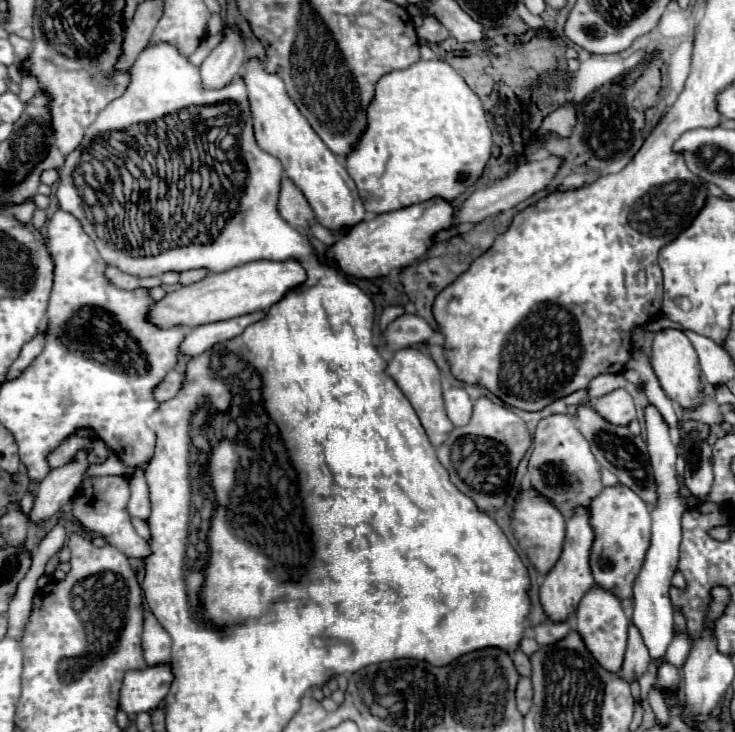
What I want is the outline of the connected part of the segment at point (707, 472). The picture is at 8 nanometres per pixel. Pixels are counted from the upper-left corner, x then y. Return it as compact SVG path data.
M702 458L696 466L694 472L688 474L688 478L684 478L686 488L690 490L692 496L696 498L706 498L710 494L712 482L714 482L714 474L712 474L712 462L708 458Z

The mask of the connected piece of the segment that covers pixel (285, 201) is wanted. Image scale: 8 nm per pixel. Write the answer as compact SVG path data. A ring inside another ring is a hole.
M284 178L282 180L282 190L280 190L280 202L278 202L278 210L280 216L290 222L296 228L310 228L312 224L316 224L314 212L306 200L306 196L298 190L298 186L290 180Z

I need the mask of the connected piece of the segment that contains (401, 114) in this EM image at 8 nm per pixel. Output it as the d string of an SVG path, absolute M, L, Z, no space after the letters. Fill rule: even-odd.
M418 60L406 70L394 70L380 78L376 96L368 106L368 128L356 150L348 154L346 170L356 182L364 208L374 214L400 210L432 196L456 200L480 176L490 158L492 130L486 122L482 100L472 92L464 78L444 60Z

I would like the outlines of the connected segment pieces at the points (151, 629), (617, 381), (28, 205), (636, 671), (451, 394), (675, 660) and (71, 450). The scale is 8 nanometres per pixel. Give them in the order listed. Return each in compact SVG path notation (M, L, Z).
M146 612L144 614L144 634L142 634L142 652L144 652L144 660L148 666L164 664L170 660L168 642L172 642L168 638L168 632L156 622L156 618L152 618L152 612Z
M602 374L590 382L588 394L590 394L590 400L596 400L616 388L626 388L626 386L628 386L628 380L622 374Z
M24 202L24 206L10 206L8 212L10 212L20 224L30 224L34 208L36 208L34 202Z
M630 626L628 628L628 648L624 654L624 664L622 664L622 678L630 684L634 680L638 680L638 676L642 676L648 670L648 650L644 650L644 642L640 638L640 632Z
M450 388L444 392L444 406L454 426L464 426L472 416L472 400L464 388Z
M682 644L682 646L672 646L670 650L668 650L668 660L674 664L674 666L682 666L684 664L684 660L686 660L686 656L688 656L688 652L690 652L690 646L688 644Z
M72 436L68 438L66 442L62 442L50 456L48 456L48 462L52 468L58 468L58 466L66 466L72 456L78 452L79 449L83 448L87 444L87 440L83 437Z

